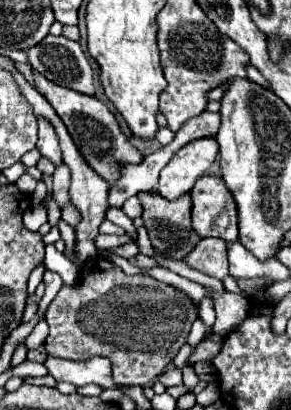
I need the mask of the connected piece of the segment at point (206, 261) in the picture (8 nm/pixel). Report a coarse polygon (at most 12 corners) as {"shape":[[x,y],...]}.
{"shape":[[201,239],[185,263],[217,279],[229,275],[225,241]]}

